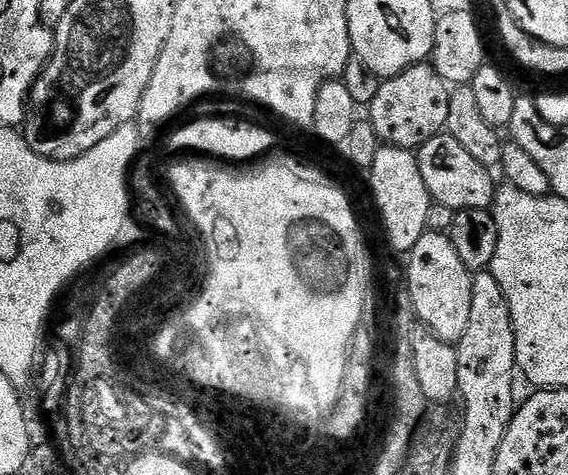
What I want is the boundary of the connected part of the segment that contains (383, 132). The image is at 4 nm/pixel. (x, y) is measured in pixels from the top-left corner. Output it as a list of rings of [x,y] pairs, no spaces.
[[[433,64],[413,65],[395,77],[383,80],[376,99],[368,106],[368,120],[379,142],[401,149],[417,151],[428,139],[445,130],[448,123],[448,99],[451,86],[434,70]]]

